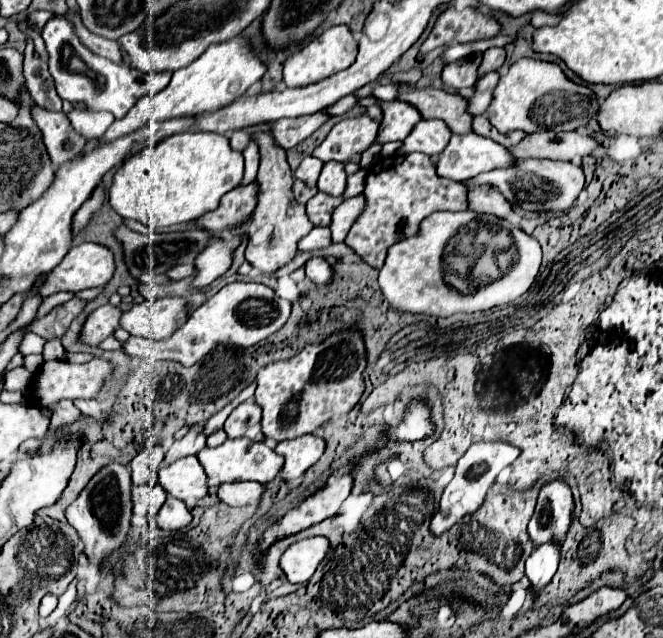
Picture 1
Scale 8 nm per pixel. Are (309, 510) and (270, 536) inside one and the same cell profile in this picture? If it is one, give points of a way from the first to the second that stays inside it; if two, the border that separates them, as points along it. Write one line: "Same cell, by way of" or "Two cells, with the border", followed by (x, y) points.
Same cell, by way of (302, 512)

